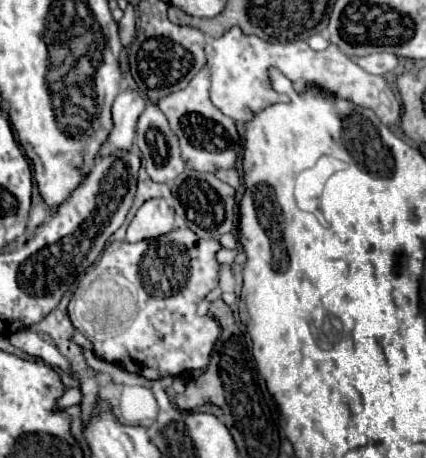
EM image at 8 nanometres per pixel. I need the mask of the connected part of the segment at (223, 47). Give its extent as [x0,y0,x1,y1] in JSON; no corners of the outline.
[205,27,401,127]

